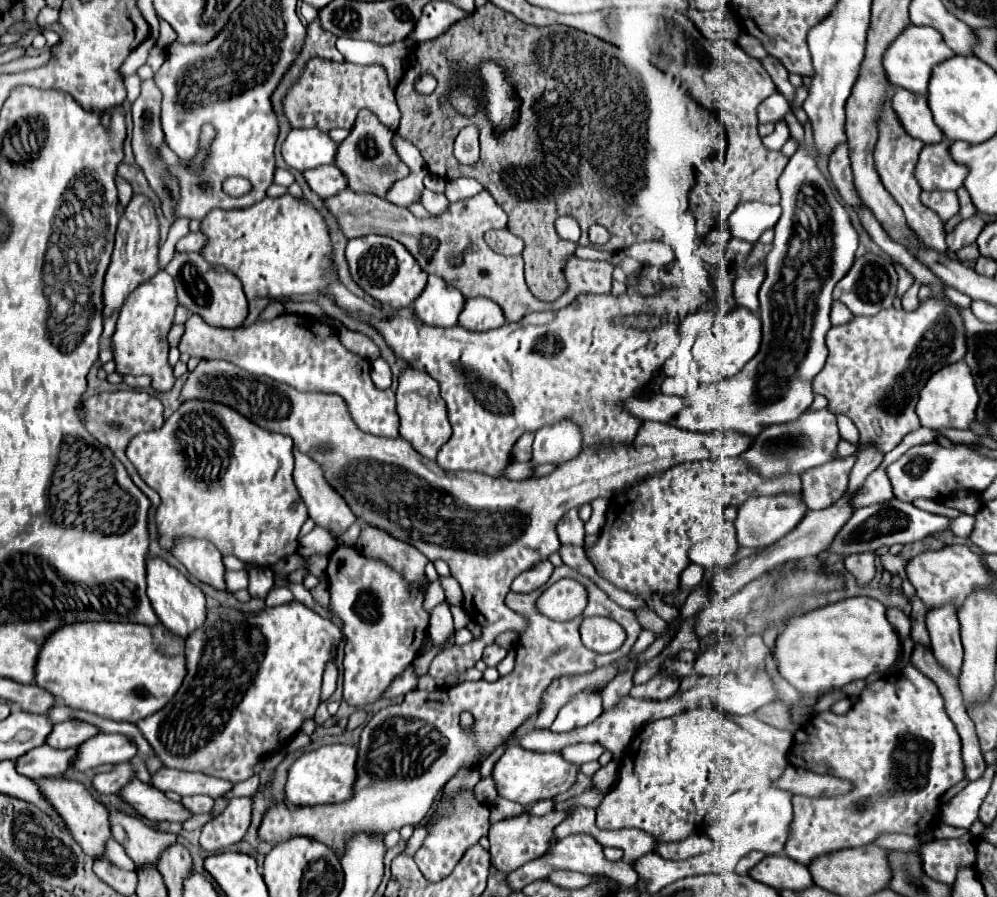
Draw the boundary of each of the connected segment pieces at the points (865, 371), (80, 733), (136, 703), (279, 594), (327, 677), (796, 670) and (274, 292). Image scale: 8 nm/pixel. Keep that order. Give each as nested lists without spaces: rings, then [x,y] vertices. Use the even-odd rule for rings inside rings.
[[[926,298],[920,302],[920,306],[912,312],[906,310],[880,310],[876,316],[854,316],[848,324],[832,326],[826,336],[828,346],[828,360],[820,374],[814,380],[814,394],[822,394],[830,400],[828,408],[832,412],[840,412],[848,416],[854,426],[860,432],[858,450],[846,458],[846,460],[834,460],[830,464],[812,468],[804,472],[802,476],[802,500],[808,506],[808,510],[820,510],[828,508],[828,504],[834,504],[848,486],[848,474],[852,466],[856,464],[856,456],[872,444],[872,448],[880,448],[880,454],[888,454],[892,448],[898,446],[898,442],[908,434],[920,428],[918,416],[914,412],[914,406],[918,402],[920,388],[928,382],[928,378],[938,372],[940,368],[960,362],[966,352],[966,332],[964,332],[964,320],[960,316],[960,308],[954,306],[948,298]]]
[[[70,720],[70,722],[54,724],[52,732],[48,734],[46,744],[50,748],[76,748],[82,742],[86,742],[88,738],[92,738],[94,734],[98,734],[98,728],[94,728],[92,724],[80,722],[80,720]]]
[[[76,622],[56,628],[56,632],[48,636],[46,644],[42,644],[36,658],[34,684],[52,692],[52,696],[60,698],[70,708],[86,710],[118,722],[138,722],[172,700],[186,676],[184,664],[184,640],[170,634],[162,624],[142,626],[120,622]]]
[[[272,588],[266,596],[266,606],[280,606],[294,600],[294,596],[290,594],[288,588]]]
[[[335,657],[328,662],[323,675],[321,687],[321,702],[327,700],[335,691],[338,680],[338,669],[335,665]]]
[[[868,596],[846,598],[790,618],[772,648],[780,676],[804,694],[844,686],[872,672],[886,672],[894,666],[898,654],[900,640],[886,620],[884,604]]]
[[[290,194],[280,198],[264,198],[244,210],[214,208],[212,212],[208,212],[208,216],[204,216],[200,232],[206,236],[206,244],[200,250],[204,260],[208,260],[208,264],[212,266],[222,266],[232,272],[242,282],[248,300],[254,300],[256,296],[280,300],[286,296],[318,292],[326,286],[326,268],[334,266],[330,256],[332,246],[322,216],[308,202],[296,200]]]

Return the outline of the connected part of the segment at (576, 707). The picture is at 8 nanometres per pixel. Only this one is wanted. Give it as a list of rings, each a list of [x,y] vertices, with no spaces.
[[[580,690],[578,694],[572,696],[572,700],[568,700],[560,708],[550,728],[554,732],[568,732],[590,724],[596,716],[600,716],[600,712],[602,712],[602,690]]]

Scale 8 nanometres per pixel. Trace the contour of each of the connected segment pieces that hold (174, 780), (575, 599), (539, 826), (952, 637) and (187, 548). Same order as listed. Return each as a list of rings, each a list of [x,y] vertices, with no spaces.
[[[160,768],[156,774],[152,774],[152,786],[160,792],[178,792],[180,796],[192,796],[192,794],[208,794],[212,798],[220,798],[224,792],[232,788],[232,782],[212,778],[200,772],[180,772],[180,770],[168,770]]]
[[[564,578],[542,592],[536,600],[539,612],[552,620],[572,620],[586,606],[586,590],[576,580]]]
[[[524,810],[518,816],[504,818],[496,824],[492,824],[488,840],[490,840],[490,862],[498,872],[512,872],[520,868],[528,860],[536,860],[536,856],[542,856],[548,850],[548,842],[554,838],[554,826],[560,824],[568,816],[568,810],[562,812],[550,812],[544,816],[532,816],[528,810]]]
[[[942,606],[928,610],[926,628],[932,640],[932,652],[942,668],[946,668],[954,678],[960,676],[960,668],[964,662],[962,642],[960,642],[960,626],[956,618],[954,606]]]
[[[182,538],[172,548],[172,556],[176,556],[198,582],[210,584],[216,590],[226,590],[222,554],[214,544],[206,540]]]

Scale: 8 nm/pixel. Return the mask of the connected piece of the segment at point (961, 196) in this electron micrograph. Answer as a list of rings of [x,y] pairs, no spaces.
[[[960,188],[956,194],[958,194],[958,200],[960,200],[960,212],[958,212],[952,220],[946,222],[946,232],[952,232],[952,228],[954,228],[958,222],[962,222],[962,220],[966,220],[966,218],[970,218],[970,216],[976,214],[976,208],[974,208],[974,204],[972,204],[966,188]]]

